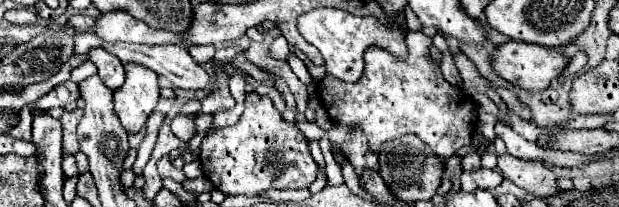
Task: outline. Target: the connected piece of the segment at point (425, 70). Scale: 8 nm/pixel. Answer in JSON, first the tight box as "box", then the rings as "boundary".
{"box":[318,31,476,157],"boundary":[[[406,31],[408,59],[398,61],[388,51],[374,47],[366,51],[366,69],[358,83],[344,83],[326,74],[318,83],[322,105],[330,119],[348,127],[362,127],[372,151],[388,139],[412,133],[418,135],[436,157],[452,157],[458,149],[472,141],[476,129],[476,107],[472,99],[458,87],[452,87],[440,71],[440,65],[430,57],[432,39],[420,31]]]}

